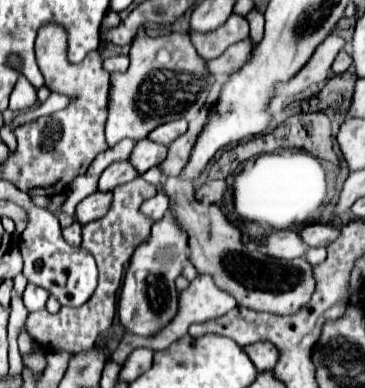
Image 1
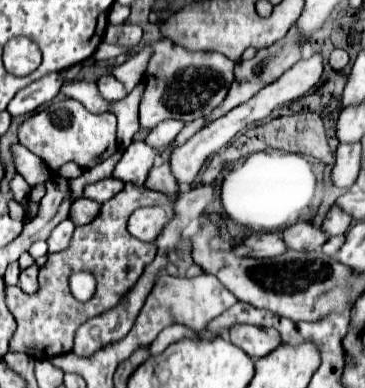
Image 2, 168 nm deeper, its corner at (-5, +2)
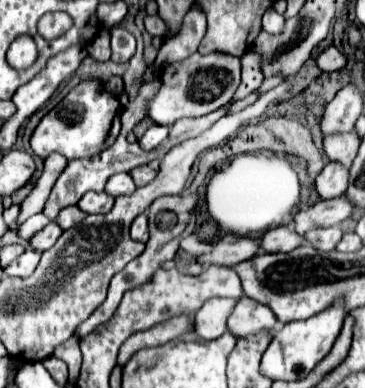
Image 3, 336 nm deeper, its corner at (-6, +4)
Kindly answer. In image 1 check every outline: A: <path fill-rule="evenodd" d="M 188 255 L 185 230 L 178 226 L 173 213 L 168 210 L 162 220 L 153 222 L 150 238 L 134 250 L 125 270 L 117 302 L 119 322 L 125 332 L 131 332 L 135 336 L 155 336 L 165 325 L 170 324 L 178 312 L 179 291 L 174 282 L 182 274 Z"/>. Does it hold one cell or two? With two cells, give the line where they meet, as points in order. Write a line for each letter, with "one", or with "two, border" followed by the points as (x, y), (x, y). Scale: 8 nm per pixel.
A: one

